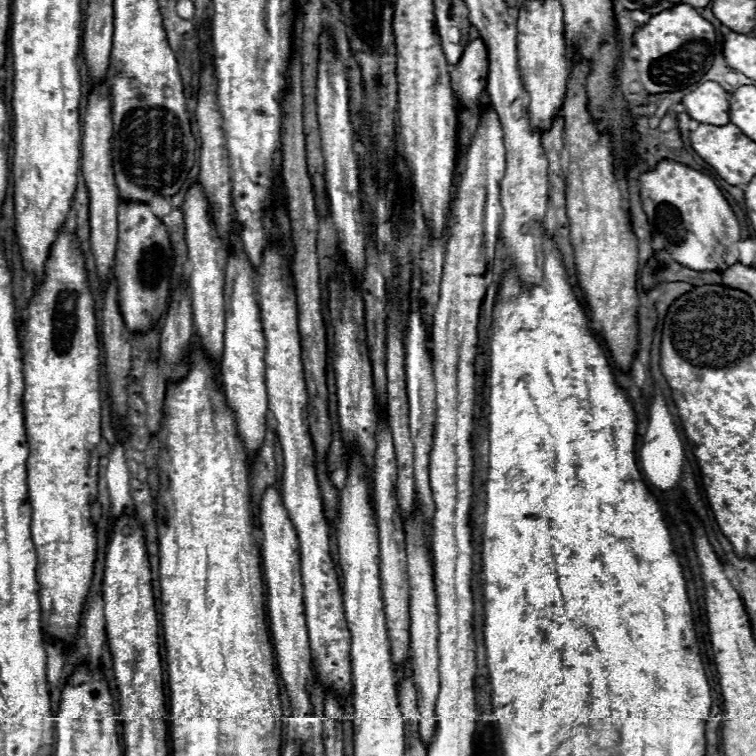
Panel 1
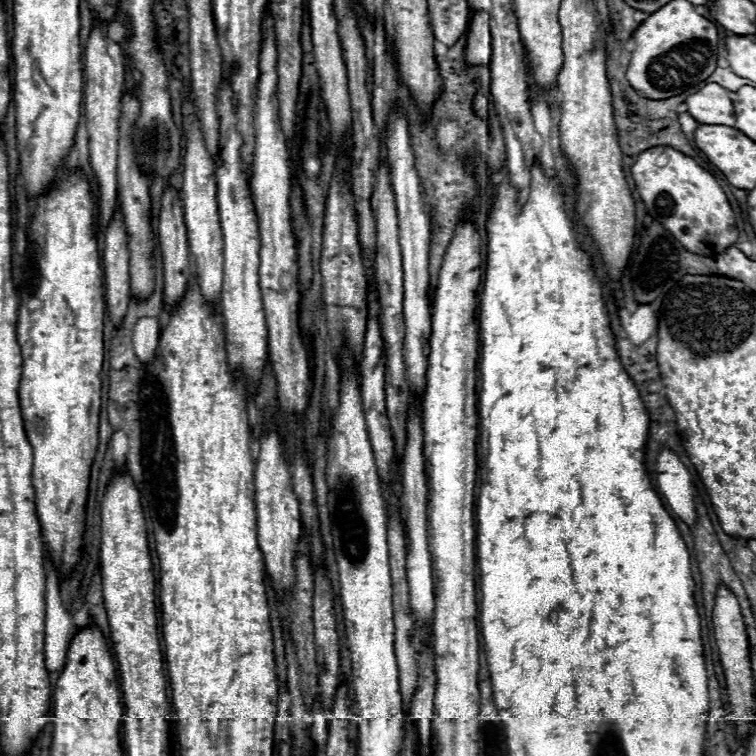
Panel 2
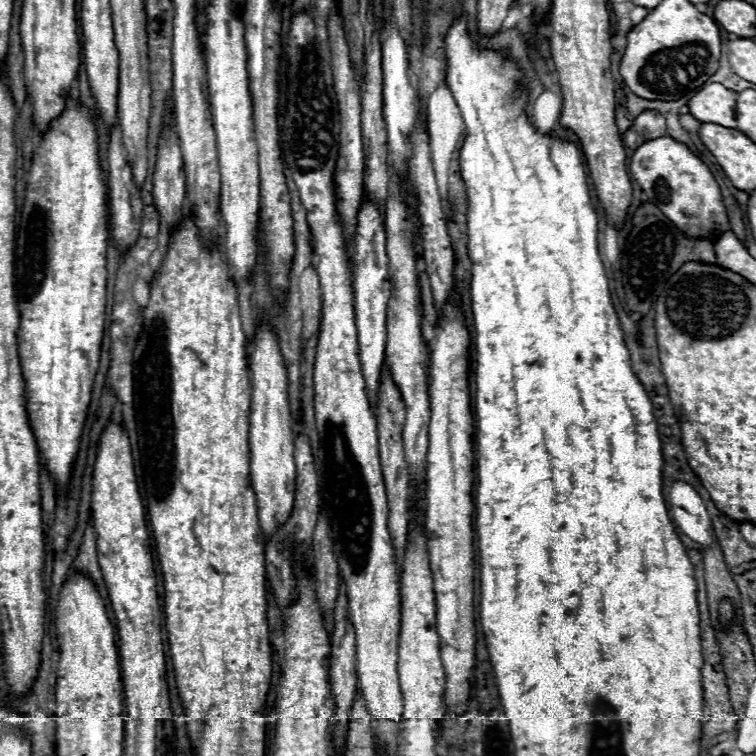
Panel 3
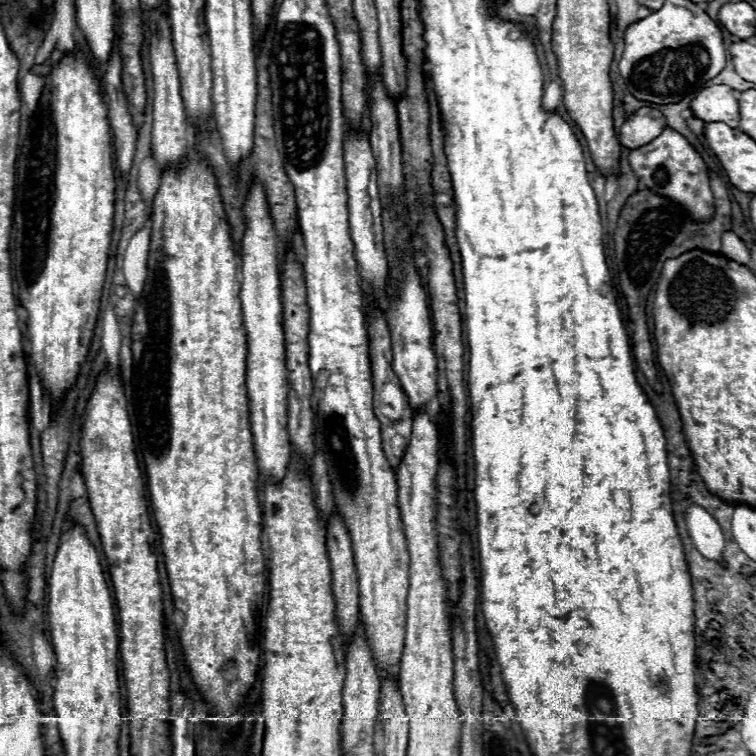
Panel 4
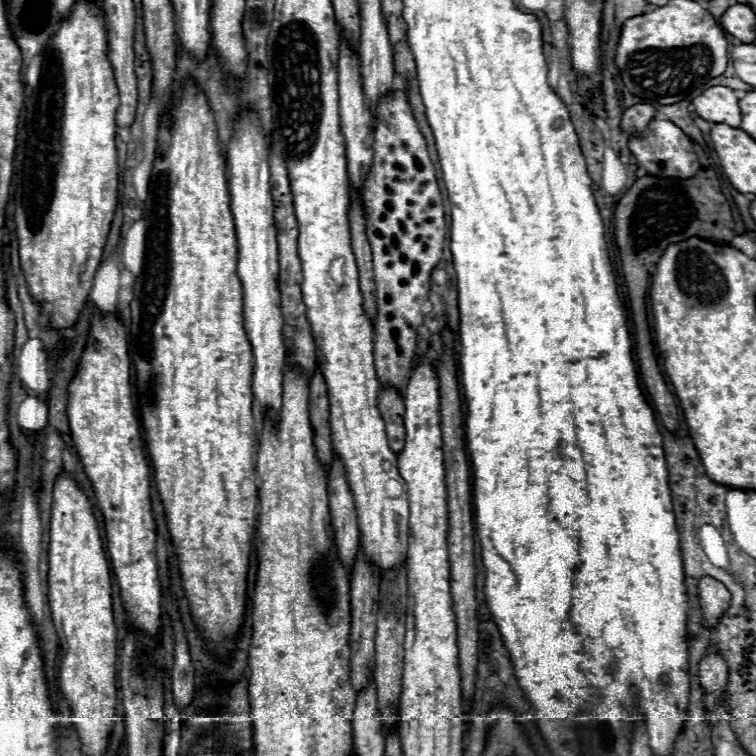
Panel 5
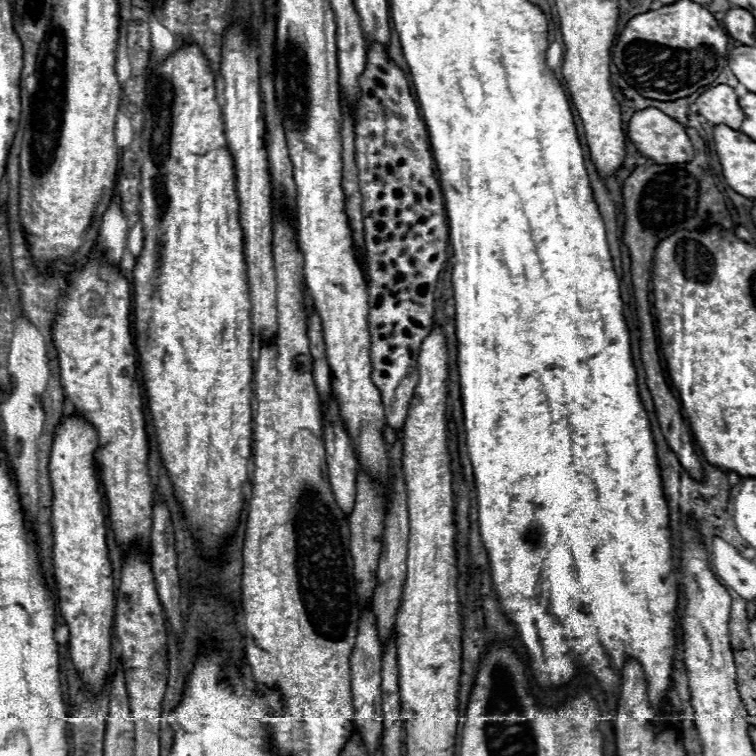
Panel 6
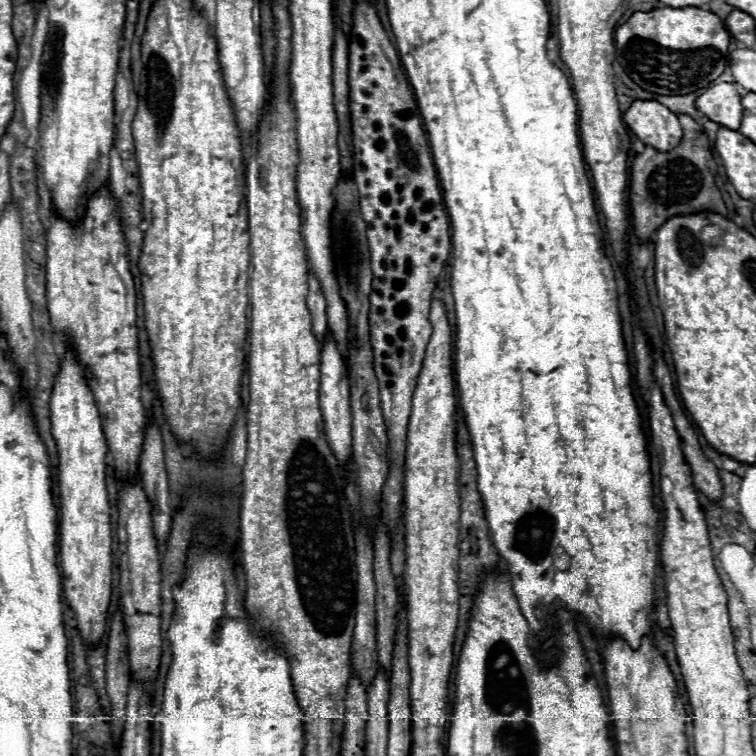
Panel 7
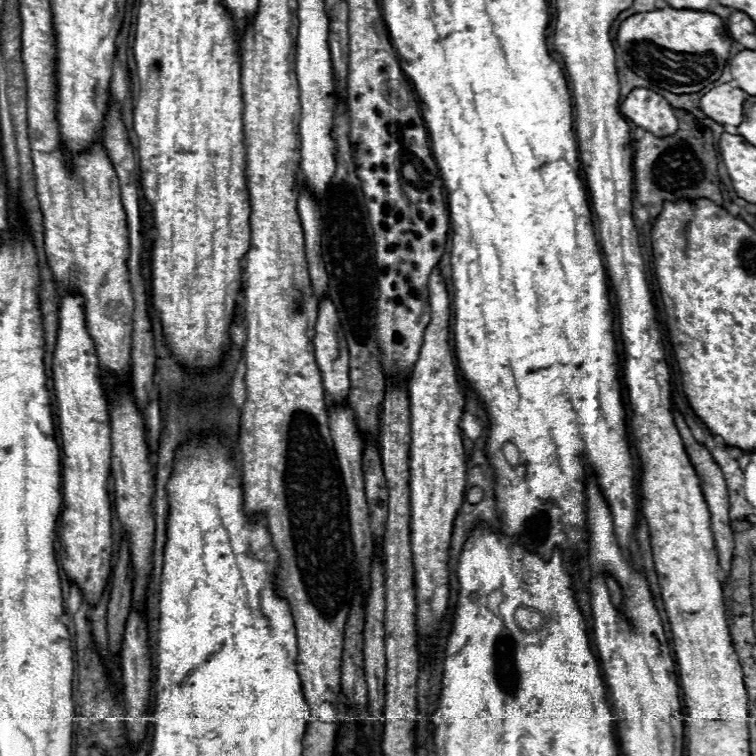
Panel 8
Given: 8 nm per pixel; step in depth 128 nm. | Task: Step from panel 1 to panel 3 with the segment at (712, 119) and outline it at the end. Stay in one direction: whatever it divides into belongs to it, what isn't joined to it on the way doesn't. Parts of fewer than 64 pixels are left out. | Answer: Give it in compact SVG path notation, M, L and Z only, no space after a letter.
M714 82L704 86L688 100L690 114L700 122L718 122L720 126L736 126L734 118L736 92Z

